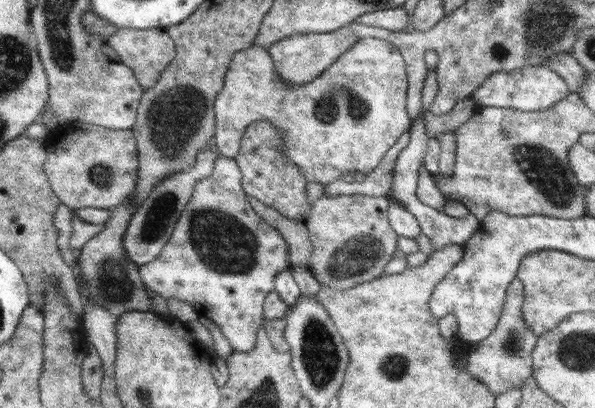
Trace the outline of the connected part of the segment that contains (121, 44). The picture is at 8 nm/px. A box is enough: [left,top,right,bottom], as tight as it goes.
[108,28,176,90]

